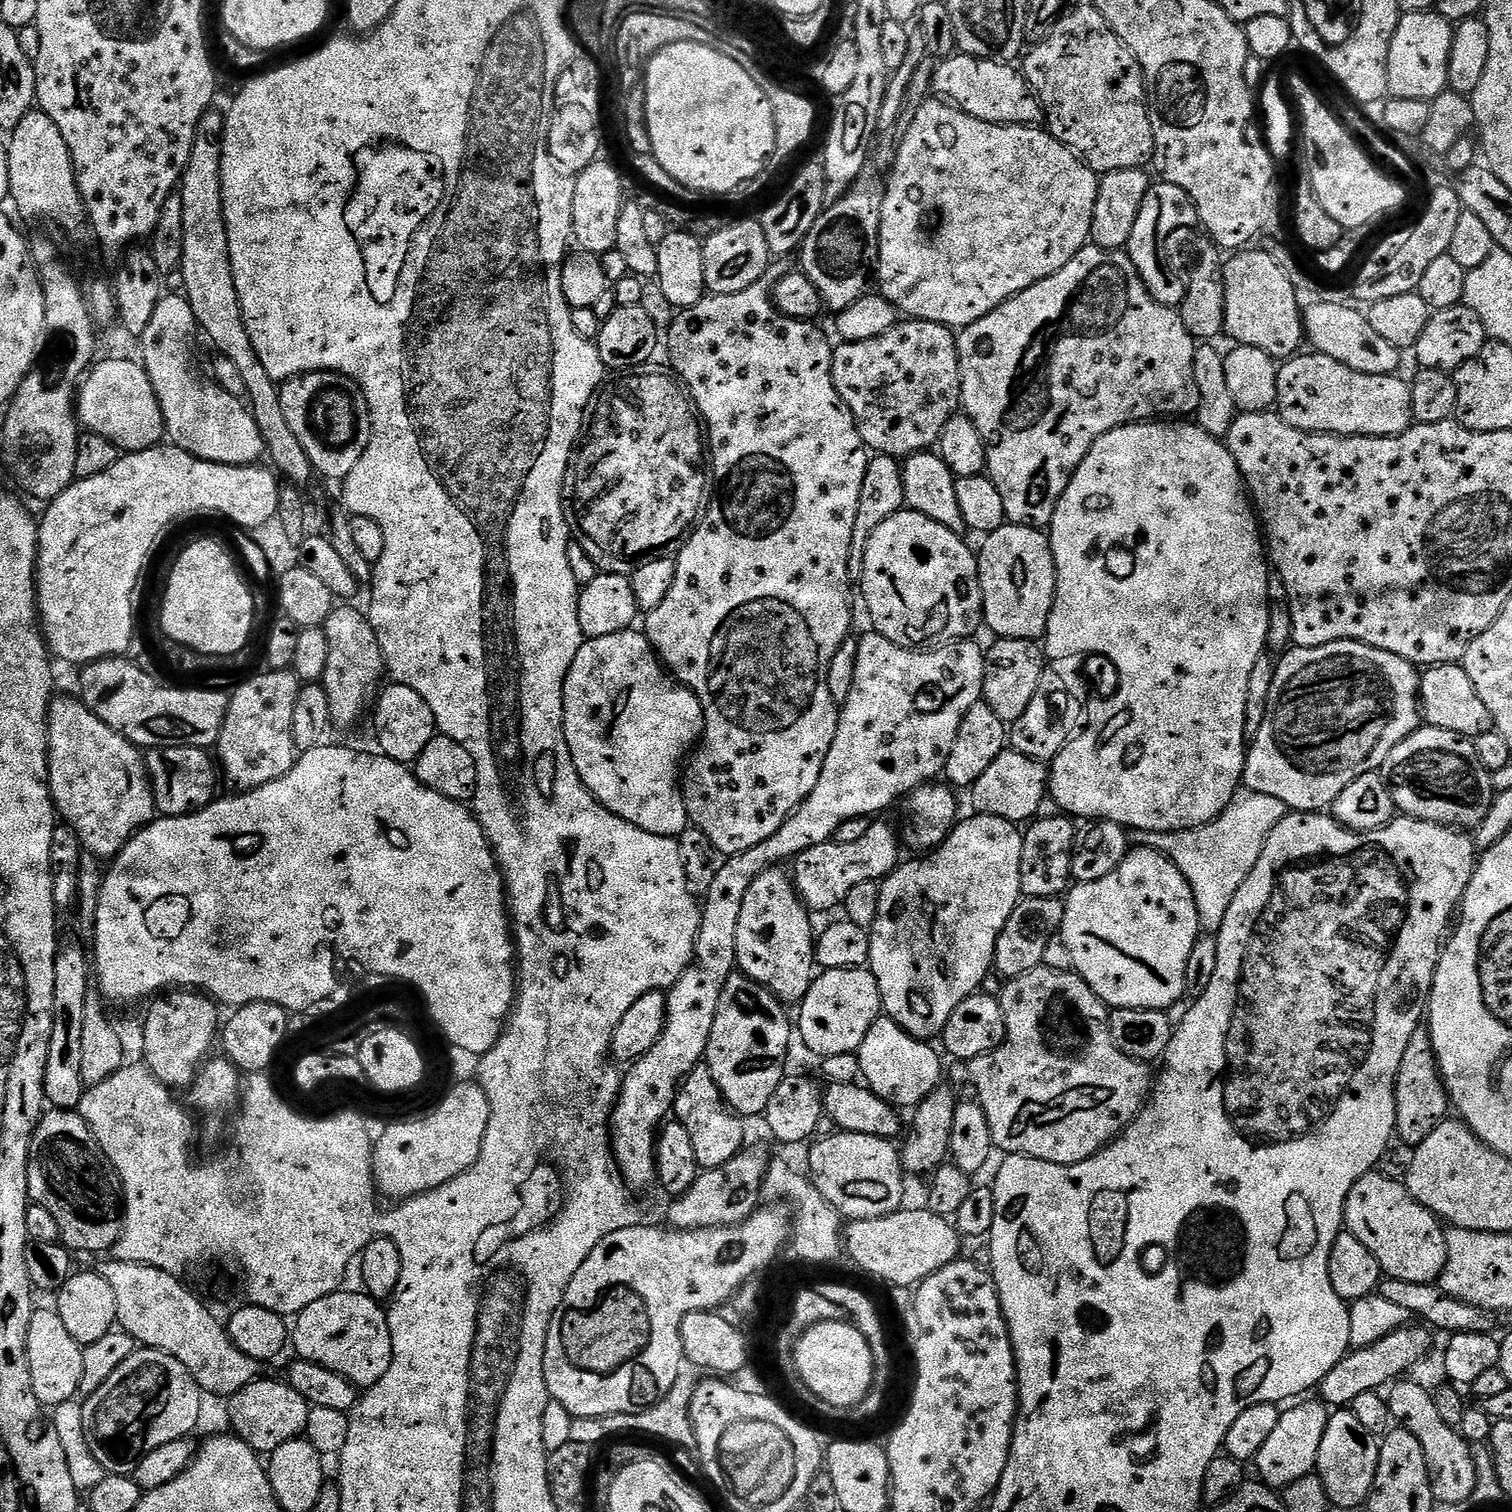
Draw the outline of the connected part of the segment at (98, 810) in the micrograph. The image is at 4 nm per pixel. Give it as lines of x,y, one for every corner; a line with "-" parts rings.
57,695
53,699
50,710
48,711
48,789
52,791
52,802
56,805
59,819
67,827
73,828
76,831
76,836
80,839
83,851
100,857
101,861
108,862
115,858
128,845
133,834
145,828
146,825
151,824
157,815
154,794
152,793
152,780
148,777
148,765
146,763
145,753
137,748
136,745
131,744
121,732
116,732
110,726
106,726
106,722
102,722
102,718
95,716
85,706
83,699
77,698
75,695
73,696

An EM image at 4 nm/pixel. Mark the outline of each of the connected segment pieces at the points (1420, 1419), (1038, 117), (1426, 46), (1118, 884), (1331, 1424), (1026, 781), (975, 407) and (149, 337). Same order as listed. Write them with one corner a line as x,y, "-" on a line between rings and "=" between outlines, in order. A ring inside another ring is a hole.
1405,1379
1399,1385
1404,1400
1392,1400
1388,1404
1393,1418
1396,1419
1399,1427
1405,1428
1407,1432
1414,1434
1414,1438
1418,1438
1418,1442
1422,1442
1422,1450
1426,1454
1428,1463
1428,1473
1432,1479
1433,1497
1444,1504
1469,1503
1475,1494
1476,1484
1473,1445
1468,1443
1456,1428
1446,1426
1446,1422
1442,1422
1442,1414
1438,1414
1436,1397
1431,1391
1427,1392
1422,1385
1407,1380
=
953,54
936,64
936,73
932,76
932,92
947,103
960,108
970,118
978,118
991,124
1027,124
1036,126
1044,120
1044,108
1032,92
1032,87
1024,78
1023,71
1012,69
1013,65
999,60
983,60
977,56
=
1437,11
1406,12
1401,15
1398,30
1390,42
1388,55
1388,90
1398,98
1432,101
1448,88
1448,67
1453,25
=
1133,847
1118,870
1110,870
1098,882
1076,884
1067,893
1058,936
1070,950
1073,969
1109,1009
1172,1010
1180,999
1185,999
1186,962
1190,962
1190,950
1194,950
1194,942
1201,934
1198,906
1190,882
1182,878
1182,870
1158,850
=
1348,1408
1333,1411
1328,1418
1316,1463
1316,1474
1322,1478
1323,1485
1326,1486
1329,1505
1342,1510
1363,1507
1372,1492
1379,1457
1379,1439
1372,1434
1363,1420
=
1005,750
990,762
990,766
974,782
970,789
972,804
981,816
993,816
1009,820
1011,824
1020,826
1025,822
1031,822
1038,817
1038,806
1050,792
1050,768
1043,760
1026,758
1026,754
1018,754
1011,750
=
1089,243
1058,274
1050,274
1042,282
1022,290
1014,298
1010,298
1002,306
998,306
986,318
978,318
969,328
963,329
956,337
956,349
960,359
960,398
963,411
978,426
978,434
982,434
984,445
988,447
988,479
998,486
998,494
1002,494
1002,503
1006,505
1007,523
1024,524
1027,528
1047,529
1054,518
1054,510
1068,488
1073,474
1080,463
1088,456
1090,446
1102,434
1110,434
1110,430
1121,428
1127,424
1156,422
1161,418
1188,418
1198,410
1198,382
1194,382
1194,354
1198,344
1186,330
1179,311
1162,302
1158,302
1146,290
1138,270
1134,270
1134,262
1130,262
1127,251
1106,250
1097,244
=
165,294
158,302
146,330
138,338
141,356
139,359
150,378
150,386
154,386
154,394
158,394
167,439
175,447
186,450
190,455
206,462
230,466
257,463
261,459
259,456
263,457
266,452
264,439
258,430
258,422
254,422
249,405
241,397
230,394
223,386
217,384
215,379
207,375
204,377
196,369
196,356
192,353
196,336
198,337
198,325
194,318
194,310
190,310
190,302
183,294

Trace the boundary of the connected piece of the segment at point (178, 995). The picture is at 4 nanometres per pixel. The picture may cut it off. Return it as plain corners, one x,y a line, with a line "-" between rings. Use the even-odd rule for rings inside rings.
168,990
157,995
148,1006
148,1017
144,1020
143,1063
147,1064
148,1069
160,1081
168,1085
169,1089
177,1090
176,1088
181,1088
181,1090
187,1090
196,1081
196,1076
200,1073
200,1069
204,1067
205,1060
209,1059
210,1053
213,1051
213,1049
211,1050
212,1043
215,1040
217,1043
218,1033
222,1028
221,1009
212,997
204,995
199,990

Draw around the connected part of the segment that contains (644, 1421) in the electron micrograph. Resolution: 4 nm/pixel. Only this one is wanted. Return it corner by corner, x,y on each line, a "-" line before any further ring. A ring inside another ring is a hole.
682,1374
653,1408
646,1408
643,1412
631,1416
599,1416
598,1418
577,1416
570,1426
570,1438
574,1442
599,1446
607,1436
616,1436
619,1432
649,1432
650,1435
657,1436
660,1440
669,1440
680,1448
695,1449
696,1435
690,1418
690,1402
696,1385
695,1379
691,1380
688,1374

